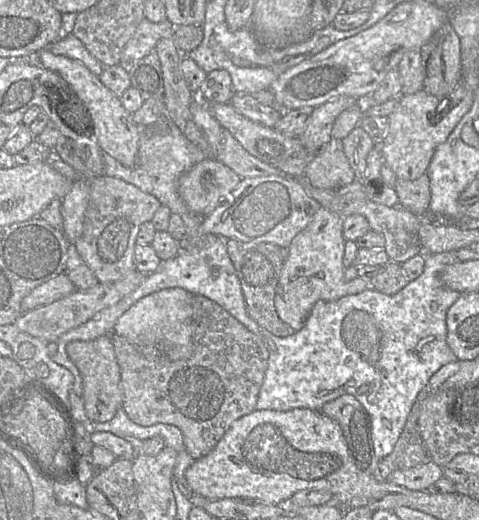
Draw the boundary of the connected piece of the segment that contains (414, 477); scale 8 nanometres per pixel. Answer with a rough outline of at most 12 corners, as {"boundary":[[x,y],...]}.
{"boundary":[[429,460],[395,470],[388,481],[409,490],[426,491],[443,476]]}

